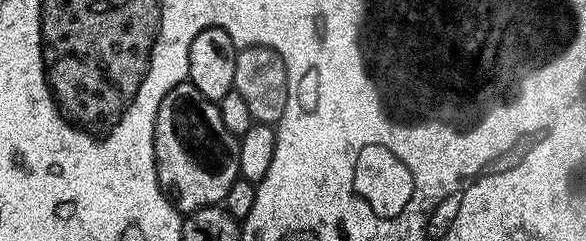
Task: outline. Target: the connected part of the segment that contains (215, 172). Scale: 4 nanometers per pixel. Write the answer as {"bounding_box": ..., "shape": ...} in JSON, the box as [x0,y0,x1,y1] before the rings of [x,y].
{"bounding_box":[154,82,240,214],"shape":[[[187,82],[174,86],[154,122],[154,150],[156,151],[156,173],[177,212],[187,214],[200,208],[219,205],[226,198],[230,186],[240,175],[237,136],[226,130],[217,101],[208,100],[192,84]]]}

